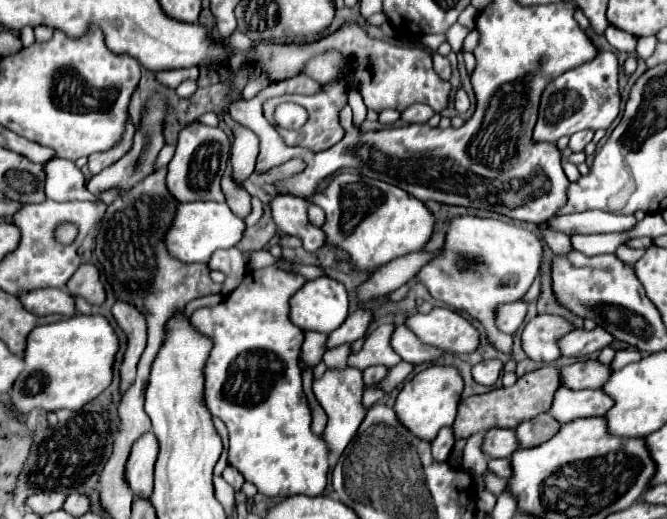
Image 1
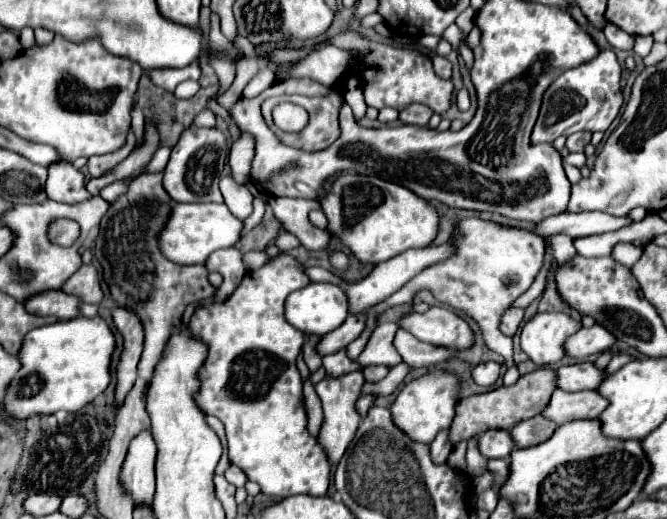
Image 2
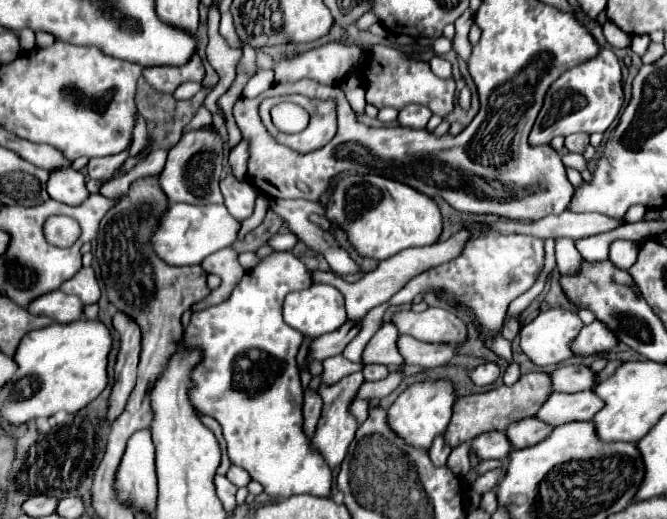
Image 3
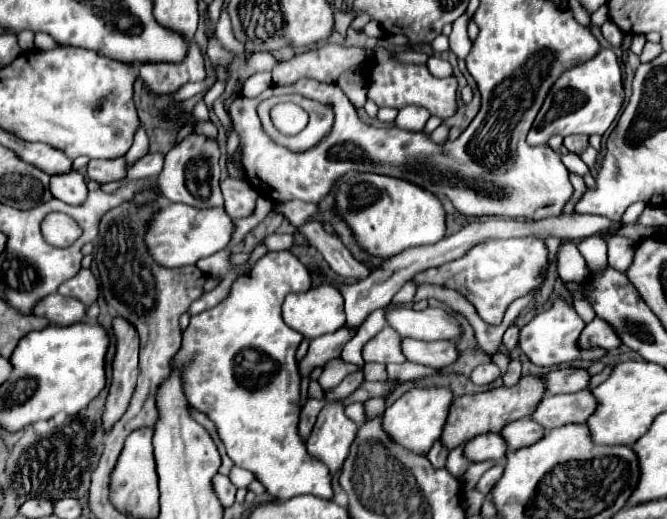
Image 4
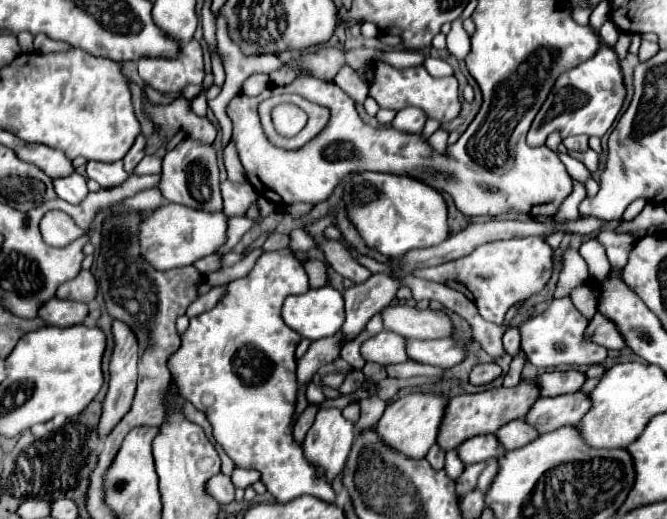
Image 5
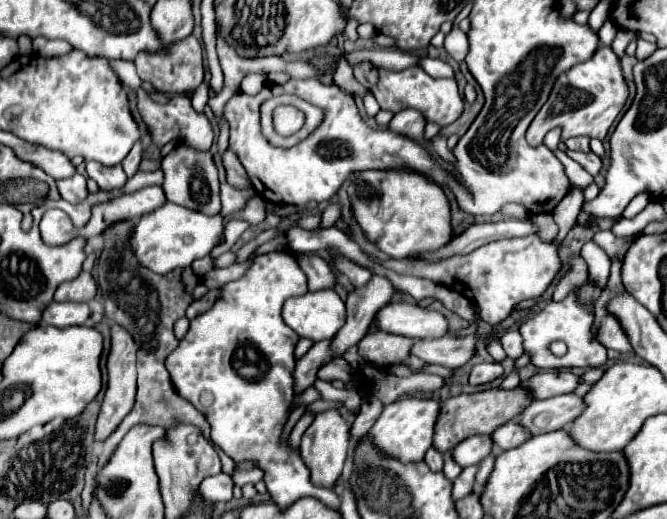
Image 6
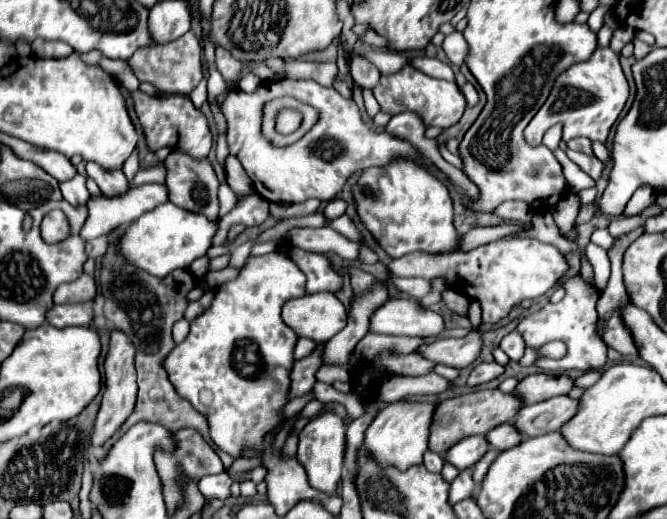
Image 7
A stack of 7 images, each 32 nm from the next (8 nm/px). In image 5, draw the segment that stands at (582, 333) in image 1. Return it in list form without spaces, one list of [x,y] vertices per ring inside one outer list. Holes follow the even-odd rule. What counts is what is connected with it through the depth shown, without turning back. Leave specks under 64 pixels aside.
[[[600,312],[594,314],[594,318],[592,318],[590,326],[588,326],[588,338],[592,338],[596,344],[600,344],[600,346],[604,346],[608,350],[610,348],[612,350],[628,348],[624,336],[618,332],[618,326]]]

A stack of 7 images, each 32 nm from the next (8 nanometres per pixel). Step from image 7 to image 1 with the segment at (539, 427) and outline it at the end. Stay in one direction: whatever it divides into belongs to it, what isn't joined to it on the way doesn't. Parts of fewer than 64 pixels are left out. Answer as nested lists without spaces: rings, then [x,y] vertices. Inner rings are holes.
[[[558,388],[548,414],[560,424],[576,420],[602,416],[612,406],[612,398],[604,396],[600,390],[568,390]]]

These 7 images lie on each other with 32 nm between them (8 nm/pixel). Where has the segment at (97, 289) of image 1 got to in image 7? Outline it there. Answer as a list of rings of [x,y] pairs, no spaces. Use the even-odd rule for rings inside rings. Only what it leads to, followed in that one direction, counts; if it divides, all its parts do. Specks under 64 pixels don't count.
[[[84,274],[80,276],[80,280],[72,284],[62,284],[54,292],[54,302],[56,304],[80,304],[80,302],[94,300],[94,296],[96,296],[96,282],[92,276]]]

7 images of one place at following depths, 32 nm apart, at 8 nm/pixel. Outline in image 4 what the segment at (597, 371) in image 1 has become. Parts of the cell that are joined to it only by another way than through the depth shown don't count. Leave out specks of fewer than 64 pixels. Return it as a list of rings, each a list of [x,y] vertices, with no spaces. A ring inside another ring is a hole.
[[[564,368],[554,370],[542,376],[546,394],[568,394],[568,392],[580,392],[588,386],[588,372],[580,368]]]

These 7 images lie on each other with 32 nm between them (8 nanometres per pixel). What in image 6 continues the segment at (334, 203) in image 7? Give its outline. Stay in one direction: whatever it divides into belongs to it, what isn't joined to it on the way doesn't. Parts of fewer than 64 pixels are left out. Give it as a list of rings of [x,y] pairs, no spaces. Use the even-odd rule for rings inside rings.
[[[328,204],[328,208],[322,212],[322,228],[332,226],[332,222],[338,220],[340,212],[342,212],[342,206],[340,204]]]

